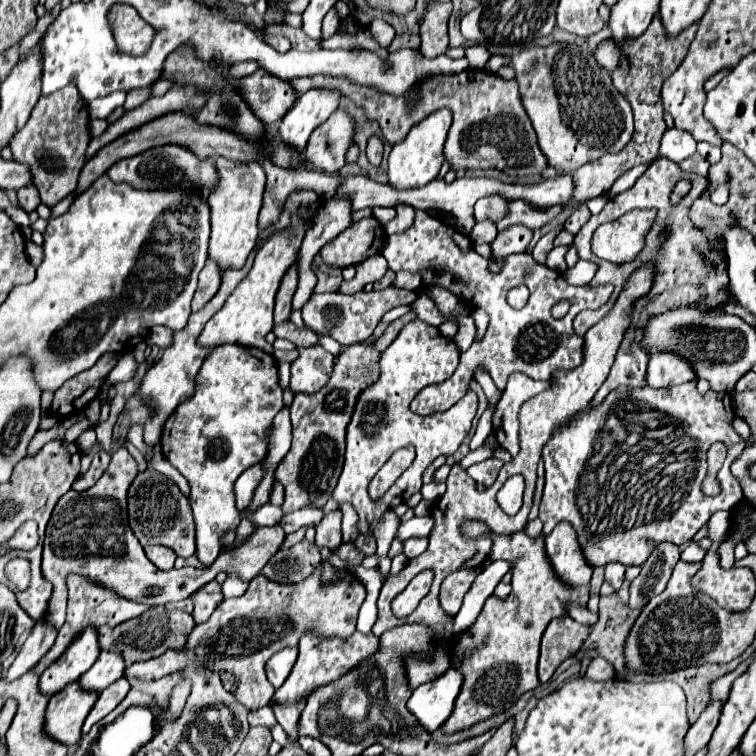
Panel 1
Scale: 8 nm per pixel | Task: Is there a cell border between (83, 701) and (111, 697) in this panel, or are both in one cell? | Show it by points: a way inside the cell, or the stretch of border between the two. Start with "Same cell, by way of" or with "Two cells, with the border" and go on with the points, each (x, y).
Two cells, with the border (83, 733), (83, 725), (85, 719), (89, 716), (90, 710), (94, 707), (94, 704), (96, 703), (96, 700), (98, 699), (99, 695)

